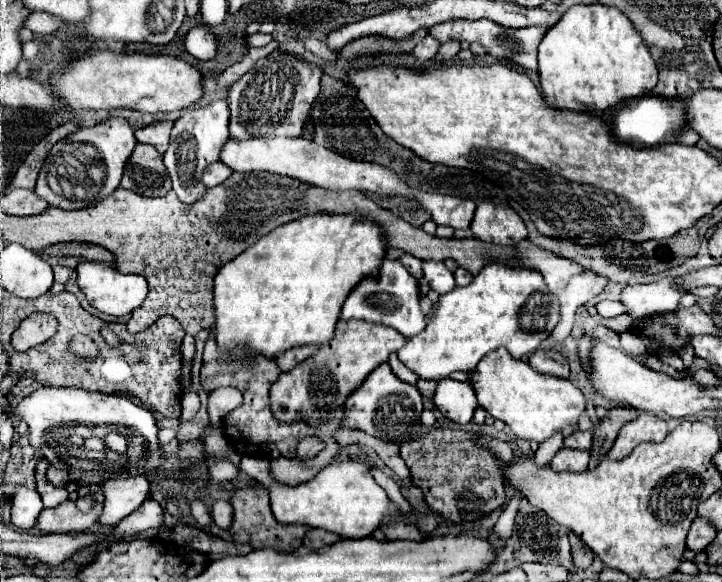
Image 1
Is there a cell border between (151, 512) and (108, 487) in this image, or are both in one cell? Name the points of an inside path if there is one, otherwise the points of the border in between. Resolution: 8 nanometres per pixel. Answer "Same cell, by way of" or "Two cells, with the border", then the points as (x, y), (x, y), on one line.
Two cells, with the border (114, 528), (130, 516), (130, 514), (138, 510), (150, 497)

